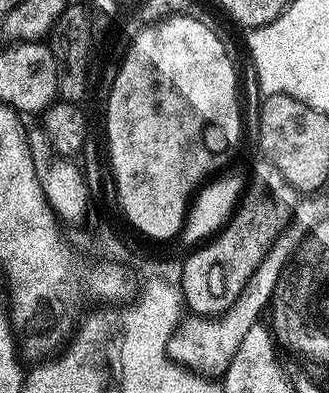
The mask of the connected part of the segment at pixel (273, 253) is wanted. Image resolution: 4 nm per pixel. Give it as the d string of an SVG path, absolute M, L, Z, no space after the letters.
M289 224L285 227L285 231L281 231L281 235L277 235L273 247L269 247L269 255L265 255L265 259L257 263L257 271L253 271L249 283L245 285L245 291L225 315L218 319L191 315L180 322L167 344L167 353L170 354L172 360L186 366L187 369L194 369L196 372L211 377L227 372L229 363L233 355L237 355L237 347L241 347L241 339L245 339L249 327L258 324L262 318L259 316L263 312L265 314L268 312L271 299L275 296L275 288L283 280L283 274L287 272L305 240L305 233L303 234L297 225Z

